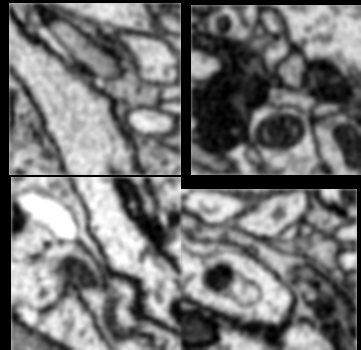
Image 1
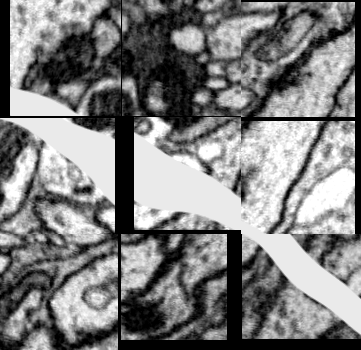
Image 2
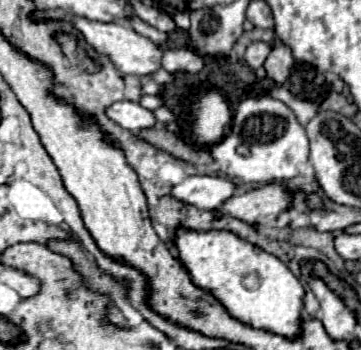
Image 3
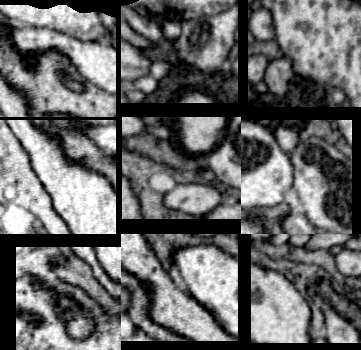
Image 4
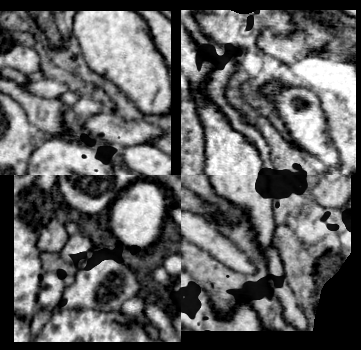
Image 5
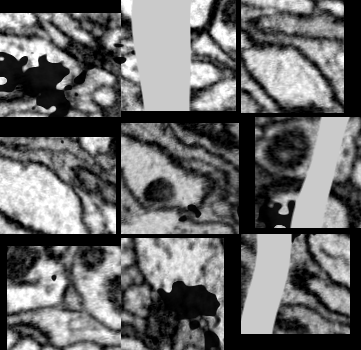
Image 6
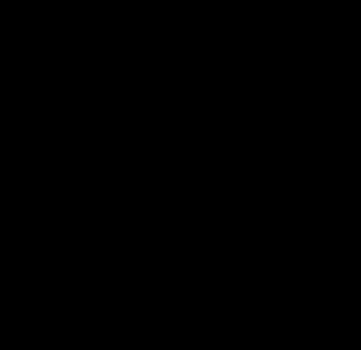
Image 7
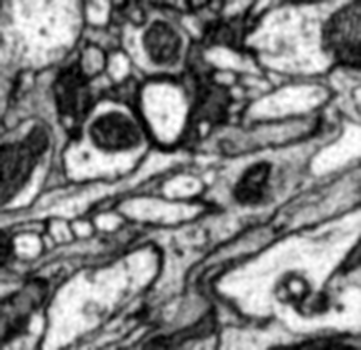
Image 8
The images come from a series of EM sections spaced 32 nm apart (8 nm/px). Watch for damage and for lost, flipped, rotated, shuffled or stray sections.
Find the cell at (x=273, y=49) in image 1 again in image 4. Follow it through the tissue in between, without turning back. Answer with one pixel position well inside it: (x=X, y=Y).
(x=255, y=67)

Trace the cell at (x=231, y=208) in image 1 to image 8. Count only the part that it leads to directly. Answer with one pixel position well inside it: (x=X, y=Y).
(x=186, y=187)

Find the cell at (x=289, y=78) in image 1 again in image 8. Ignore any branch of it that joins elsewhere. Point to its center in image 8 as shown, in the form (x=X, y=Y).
(x=92, y=62)

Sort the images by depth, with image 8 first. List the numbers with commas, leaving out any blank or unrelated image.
8, 6, 5, 4, 3, 2, 1

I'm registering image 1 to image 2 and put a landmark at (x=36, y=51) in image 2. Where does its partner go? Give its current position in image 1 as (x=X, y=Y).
(x=355, y=76)

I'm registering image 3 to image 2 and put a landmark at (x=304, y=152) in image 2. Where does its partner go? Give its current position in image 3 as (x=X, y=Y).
(x=62, y=169)

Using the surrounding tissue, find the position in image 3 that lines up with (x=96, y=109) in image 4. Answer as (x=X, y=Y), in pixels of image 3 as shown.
(x=105, y=87)

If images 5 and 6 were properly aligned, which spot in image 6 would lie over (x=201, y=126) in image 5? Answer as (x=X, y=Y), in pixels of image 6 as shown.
(x=233, y=130)

